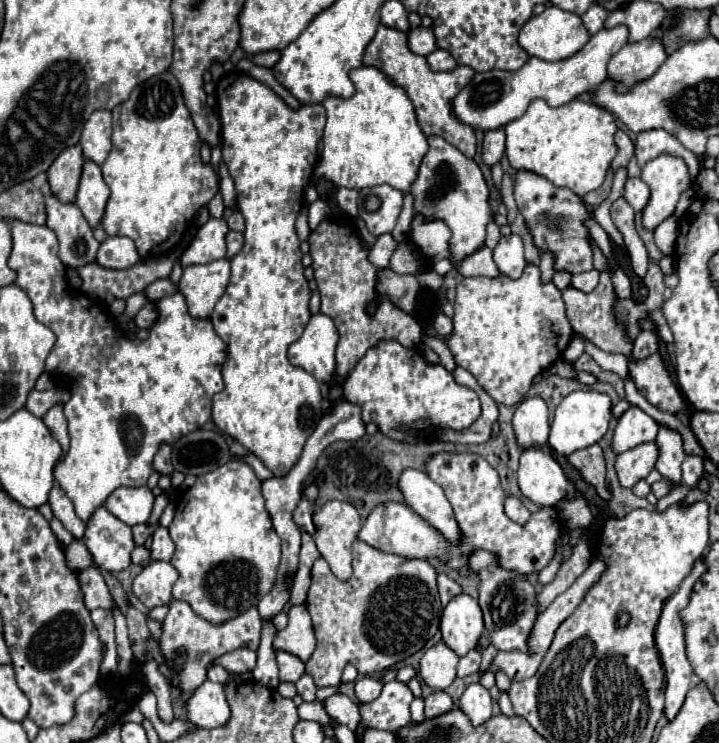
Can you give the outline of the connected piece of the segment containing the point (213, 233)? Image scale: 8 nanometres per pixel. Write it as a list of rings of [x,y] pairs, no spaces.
[[[209,218],[209,222],[205,222],[199,228],[191,246],[181,254],[181,264],[191,266],[191,264],[205,264],[217,258],[225,258],[227,232],[229,228],[223,218]]]

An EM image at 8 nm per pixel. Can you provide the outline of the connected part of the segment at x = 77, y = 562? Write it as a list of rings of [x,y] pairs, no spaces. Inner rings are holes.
[[[73,540],[67,548],[65,548],[65,558],[67,558],[67,566],[71,570],[83,570],[89,568],[93,564],[91,554],[85,550],[85,544],[81,540]]]

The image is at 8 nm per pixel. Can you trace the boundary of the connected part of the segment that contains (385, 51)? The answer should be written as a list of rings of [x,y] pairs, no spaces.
[[[379,26],[375,38],[371,40],[371,44],[365,50],[365,58],[363,58],[365,66],[375,66],[379,70],[383,70],[397,86],[405,88],[407,96],[411,98],[413,106],[417,108],[417,120],[421,130],[427,136],[441,136],[445,138],[449,144],[453,144],[455,148],[459,148],[467,158],[475,156],[477,150],[477,140],[475,140],[475,130],[461,122],[455,114],[453,114],[453,98],[457,96],[457,92],[463,90],[463,86],[467,86],[473,76],[475,70],[469,66],[457,66],[455,70],[449,72],[433,72],[427,64],[427,60],[419,54],[413,54],[407,46],[407,34],[395,28],[387,28],[387,26]]]

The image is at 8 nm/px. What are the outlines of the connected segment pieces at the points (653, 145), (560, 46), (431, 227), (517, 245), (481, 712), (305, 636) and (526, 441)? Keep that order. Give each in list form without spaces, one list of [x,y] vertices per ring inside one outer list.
[[[647,130],[647,132],[641,132],[637,134],[637,140],[635,140],[635,158],[639,162],[639,166],[643,168],[647,160],[659,156],[659,154],[677,154],[681,156],[687,166],[689,166],[689,172],[691,172],[691,178],[695,182],[699,170],[697,170],[697,158],[693,158],[693,154],[689,154],[689,150],[685,150],[677,138],[673,138],[671,134],[665,134],[665,130]]]
[[[547,6],[539,16],[533,16],[519,34],[519,44],[521,48],[529,54],[529,56],[537,56],[541,60],[547,62],[555,62],[555,60],[565,60],[573,54],[577,54],[577,50],[581,50],[589,40],[589,32],[581,20],[581,16],[561,10],[557,6]]]
[[[415,216],[411,222],[411,242],[417,252],[427,260],[441,260],[449,256],[449,238],[451,230],[441,220],[423,222],[421,216]]]
[[[519,234],[503,236],[493,250],[493,258],[495,258],[495,264],[501,274],[505,274],[509,278],[519,278],[525,268],[521,236]]]
[[[469,684],[461,696],[459,708],[469,716],[473,726],[481,726],[491,718],[491,696],[489,690],[481,684]]]
[[[293,606],[289,610],[289,624],[281,630],[281,646],[273,646],[275,650],[285,650],[303,662],[307,662],[315,650],[317,640],[313,640],[313,624],[307,608]]]
[[[541,396],[523,398],[513,414],[517,444],[523,448],[545,446],[549,436],[549,410]]]

